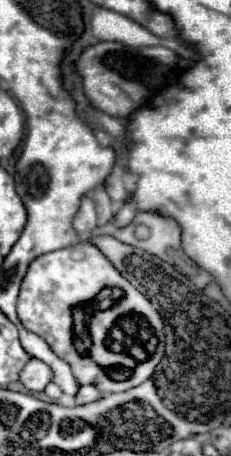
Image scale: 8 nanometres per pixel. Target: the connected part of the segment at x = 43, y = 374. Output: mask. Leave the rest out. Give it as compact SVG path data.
M30 359L20 373L20 381L30 391L44 391L44 387L52 381L52 371L40 359Z

